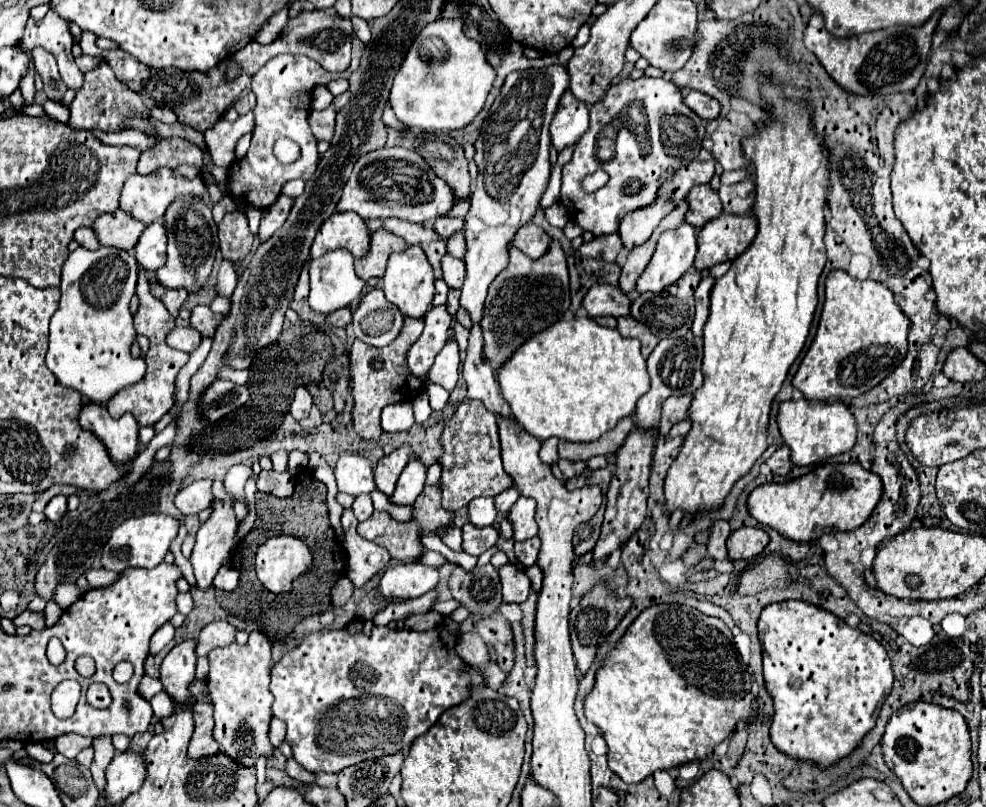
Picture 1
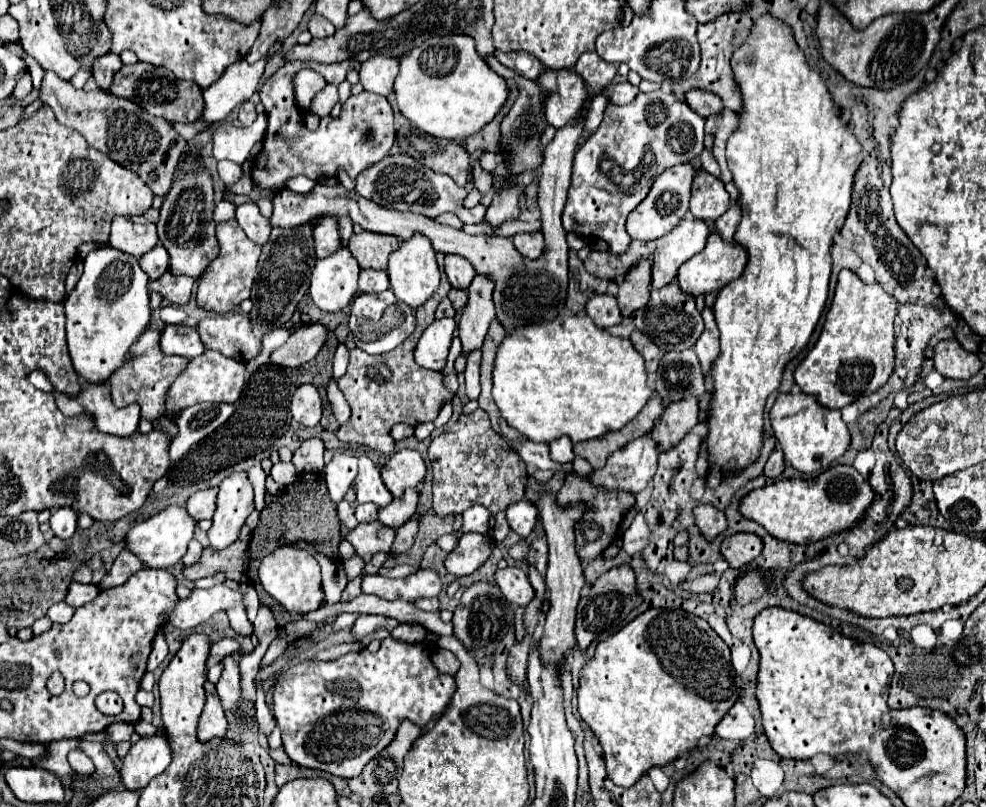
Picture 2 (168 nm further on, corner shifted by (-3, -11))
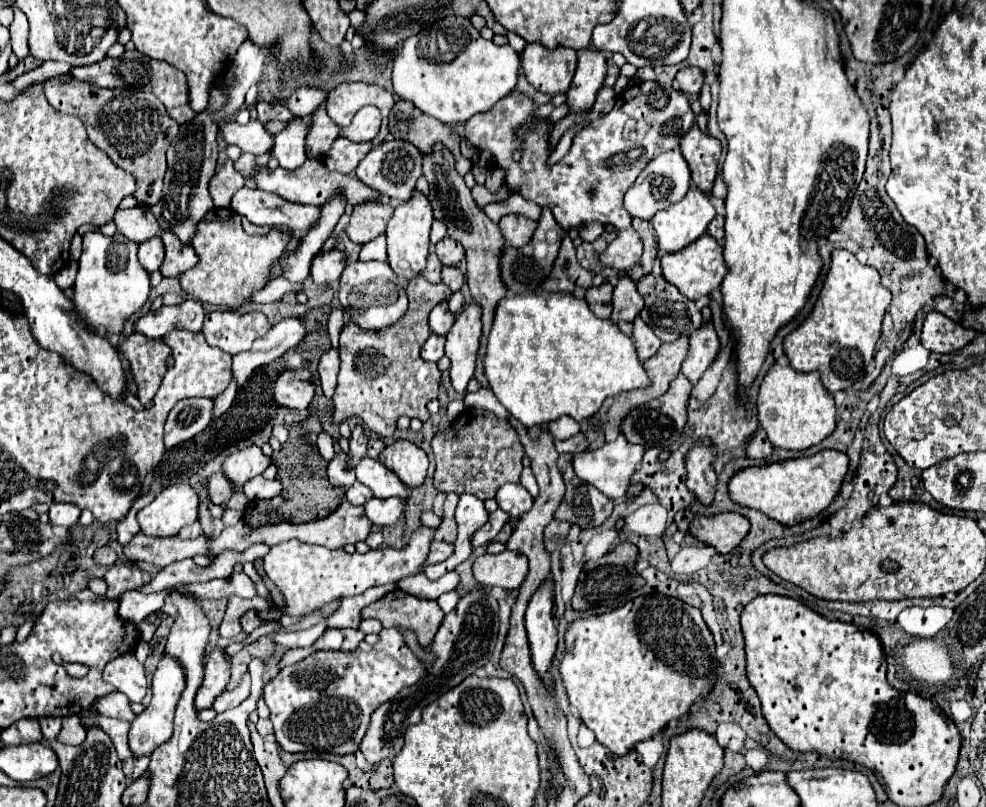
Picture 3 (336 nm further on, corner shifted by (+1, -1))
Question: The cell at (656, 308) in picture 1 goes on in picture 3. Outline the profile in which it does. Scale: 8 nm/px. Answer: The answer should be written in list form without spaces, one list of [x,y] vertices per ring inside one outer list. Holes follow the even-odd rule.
[[[649,273],[647,277],[643,277],[643,279],[637,283],[637,289],[639,289],[639,293],[641,293],[643,299],[645,299],[645,307],[641,309],[639,315],[641,315],[641,319],[653,329],[653,333],[655,333],[661,341],[665,341],[665,343],[677,341],[679,337],[687,337],[687,335],[695,333],[695,331],[701,327],[703,319],[701,319],[701,311],[697,309],[697,305],[695,305],[693,301],[689,301],[687,297],[683,297],[683,295],[675,289],[675,285],[667,283],[663,275],[655,275],[655,277],[653,277],[653,273]]]

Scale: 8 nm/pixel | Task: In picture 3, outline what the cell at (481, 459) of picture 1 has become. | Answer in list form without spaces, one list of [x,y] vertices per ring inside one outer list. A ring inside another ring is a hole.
[[[465,409],[447,429],[437,431],[431,439],[431,449],[435,455],[435,475],[433,485],[443,493],[471,493],[481,501],[495,499],[495,493],[505,483],[519,483],[523,445],[517,433],[487,409]]]

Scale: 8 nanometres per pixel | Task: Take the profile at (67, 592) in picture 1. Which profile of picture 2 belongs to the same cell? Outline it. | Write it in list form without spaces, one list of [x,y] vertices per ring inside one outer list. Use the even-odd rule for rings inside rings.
[[[71,583],[69,587],[69,593],[67,593],[67,599],[65,603],[69,605],[75,605],[75,607],[81,607],[85,603],[94,600],[99,594],[99,585],[93,585],[93,583]]]

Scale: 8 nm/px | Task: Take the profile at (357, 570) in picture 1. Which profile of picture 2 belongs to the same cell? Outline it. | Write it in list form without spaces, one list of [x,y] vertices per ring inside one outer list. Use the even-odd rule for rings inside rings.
[[[351,485],[347,495],[337,503],[337,511],[339,511],[339,519],[343,523],[345,529],[355,529],[357,527],[357,519],[355,519],[355,507],[357,507],[357,499],[355,499],[355,487]]]

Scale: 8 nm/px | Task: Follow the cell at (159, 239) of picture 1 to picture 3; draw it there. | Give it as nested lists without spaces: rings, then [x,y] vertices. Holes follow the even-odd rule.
[[[153,237],[153,239],[149,239],[149,241],[145,241],[145,243],[141,243],[139,245],[139,263],[149,271],[149,273],[153,273],[153,271],[157,271],[159,269],[159,265],[163,263],[163,241],[161,241],[161,237]]]

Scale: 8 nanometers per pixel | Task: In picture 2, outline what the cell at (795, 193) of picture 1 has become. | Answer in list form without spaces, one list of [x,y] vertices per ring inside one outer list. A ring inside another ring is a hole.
[[[771,13],[761,15],[753,23],[749,39],[735,47],[731,67],[743,97],[743,109],[737,115],[739,125],[731,133],[725,149],[733,181],[739,189],[741,207],[741,223],[733,243],[745,247],[749,259],[743,275],[725,285],[715,301],[721,353],[711,367],[713,399],[709,405],[707,453],[709,465],[723,469],[729,459],[735,459],[733,469],[739,471],[759,457],[765,401],[779,387],[783,367],[807,345],[825,307],[831,275],[829,249],[833,235],[845,223],[855,171],[863,163],[863,149],[849,125],[843,123],[841,111],[835,107],[823,77],[807,65],[791,27],[781,19]]]

